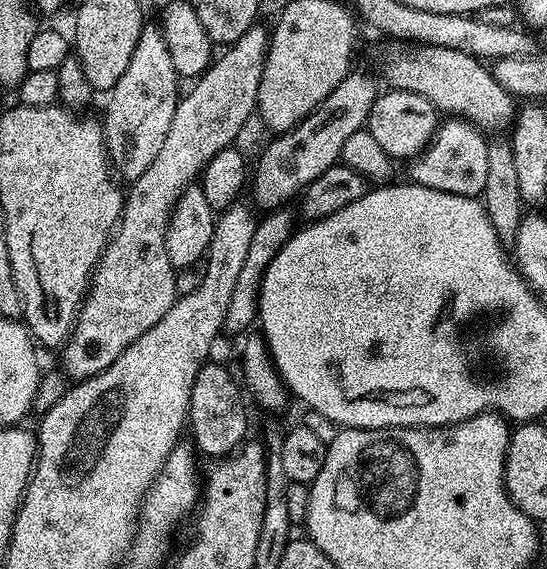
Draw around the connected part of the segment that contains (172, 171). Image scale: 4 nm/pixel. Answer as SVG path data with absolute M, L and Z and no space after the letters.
M258 22L251 25L247 34L243 34L243 38L228 45L222 51L225 53L222 56L220 53L210 63L208 70L202 76L196 77L194 84L197 85L186 96L184 93L178 99L175 118L171 118L171 130L167 130L167 139L163 141L159 154L155 154L151 166L147 166L147 170L143 170L143 174L139 174L139 178L135 178L128 185L129 188L125 192L125 206L121 211L121 223L109 237L109 245L106 246L101 261L93 270L89 290L73 324L73 331L59 352L62 364L60 367L70 381L80 382L107 370L107 366L111 366L111 362L115 362L115 358L119 358L119 354L123 354L123 350L131 346L131 342L147 334L147 330L151 330L151 326L155 326L155 322L159 322L159 318L163 318L163 314L167 314L167 310L171 310L171 306L177 300L178 273L167 254L169 219L173 207L205 171L207 162L211 162L211 158L215 158L219 150L230 147L236 141L233 139L244 130L245 123L252 116L254 119L257 112L259 78L263 78L263 66L265 56L269 52L271 35L270 29L264 28L263 24Z

